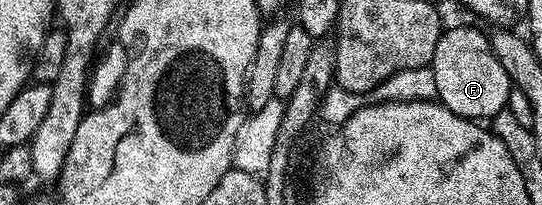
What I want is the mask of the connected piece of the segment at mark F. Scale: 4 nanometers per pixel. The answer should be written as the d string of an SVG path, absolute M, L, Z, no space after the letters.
M450 28L436 42L432 61L434 92L440 103L452 114L475 122L489 121L510 103L511 83L504 66L496 58L489 35L478 28Z

